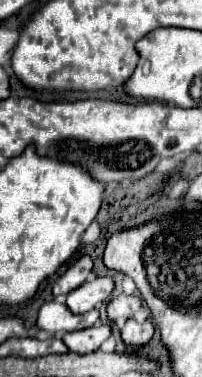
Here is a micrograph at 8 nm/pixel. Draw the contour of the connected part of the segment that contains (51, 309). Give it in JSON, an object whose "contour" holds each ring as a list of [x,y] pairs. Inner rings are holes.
{"contour":[[[48,301],[40,307],[38,313],[38,327],[42,331],[76,331],[76,329],[86,329],[92,327],[98,321],[98,311],[88,311],[84,315],[74,315],[64,303],[58,301]]]}

